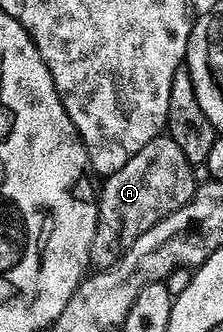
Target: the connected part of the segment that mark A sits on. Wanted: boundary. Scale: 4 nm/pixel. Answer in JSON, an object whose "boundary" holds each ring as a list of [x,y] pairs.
{"boundary":[[[167,135],[150,139],[134,159],[103,178],[98,189],[98,223],[92,240],[92,261],[97,266],[112,265],[154,223],[166,219],[194,195],[198,182],[196,170],[182,155],[178,143]]]}

